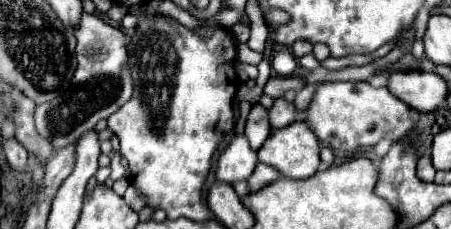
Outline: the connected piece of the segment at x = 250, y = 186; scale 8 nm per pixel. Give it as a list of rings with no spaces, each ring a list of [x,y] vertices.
[[[257,163],[253,175],[245,181],[237,181],[233,183],[233,189],[237,195],[249,195],[249,193],[255,193],[259,189],[263,189],[265,185],[269,185],[273,179],[279,177],[279,171],[275,171],[273,167],[265,165],[265,163]]]

